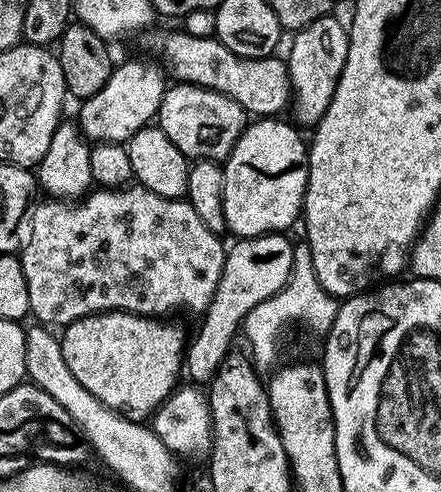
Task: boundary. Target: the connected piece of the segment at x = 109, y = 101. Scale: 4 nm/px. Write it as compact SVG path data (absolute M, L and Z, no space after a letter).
M135 58L114 67L105 80L105 88L97 96L82 99L77 125L83 137L92 143L117 142L125 144L143 126L158 115L159 105L169 85L168 75L158 61L142 62Z

